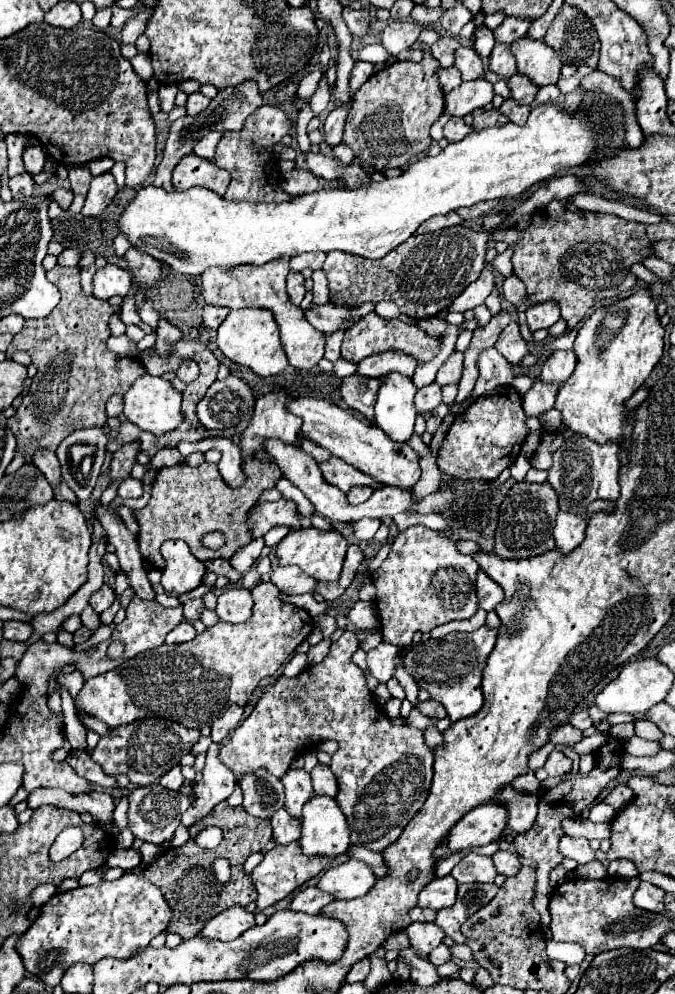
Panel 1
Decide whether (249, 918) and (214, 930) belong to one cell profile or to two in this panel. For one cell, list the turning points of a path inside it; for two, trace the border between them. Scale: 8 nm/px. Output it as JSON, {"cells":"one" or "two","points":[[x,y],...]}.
{"cells":"one","points":[[233,920]]}

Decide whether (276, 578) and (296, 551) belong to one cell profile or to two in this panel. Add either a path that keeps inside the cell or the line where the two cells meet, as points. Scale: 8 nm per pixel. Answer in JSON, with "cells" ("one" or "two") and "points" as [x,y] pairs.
{"cells":"two","points":[[278,564],[282,566],[294,565],[300,567],[300,570],[303,570],[307,575],[309,575],[309,577],[316,579],[318,582]]}

